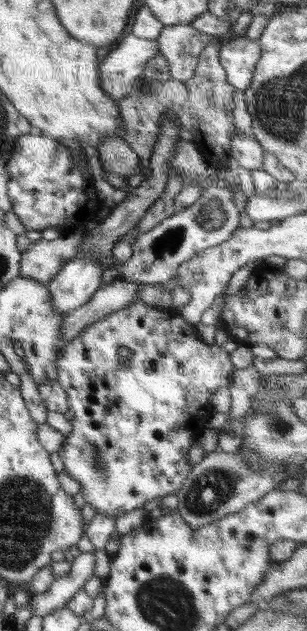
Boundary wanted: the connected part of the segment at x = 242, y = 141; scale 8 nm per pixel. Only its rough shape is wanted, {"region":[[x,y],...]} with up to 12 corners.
{"region":[[235,129],[231,151],[236,166],[263,170],[264,149]]}

